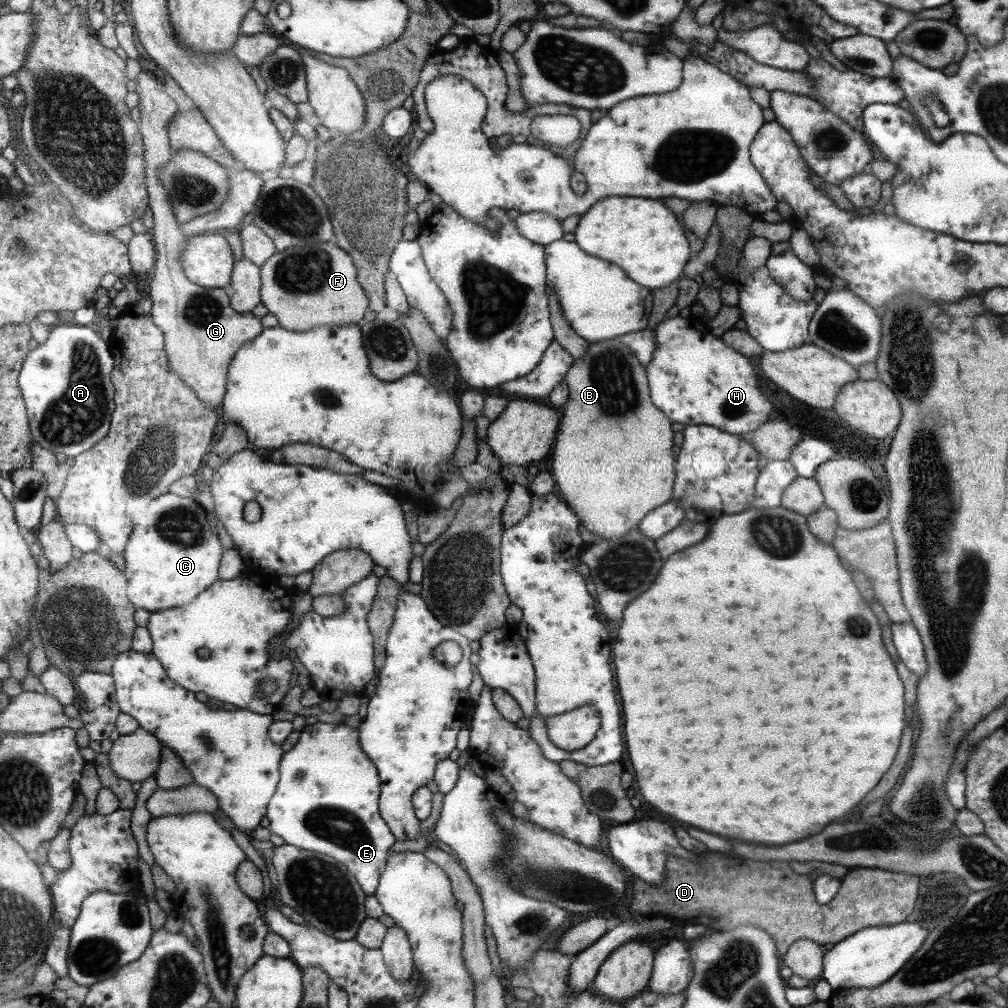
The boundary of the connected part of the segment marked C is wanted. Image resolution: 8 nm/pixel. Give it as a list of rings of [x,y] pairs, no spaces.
[[[170,492],[150,501],[134,525],[134,532],[130,534],[130,544],[126,547],[127,576],[129,578],[130,602],[136,609],[150,612],[178,608],[188,604],[200,593],[212,586],[221,578],[221,560],[224,548],[220,544],[218,534],[212,530],[212,522],[208,514],[190,497],[176,496]]]

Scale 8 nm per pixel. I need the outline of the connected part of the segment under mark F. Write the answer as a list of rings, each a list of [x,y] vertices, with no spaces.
[[[334,240],[290,246],[261,266],[261,302],[285,330],[306,333],[316,326],[357,324],[369,308],[353,257]]]

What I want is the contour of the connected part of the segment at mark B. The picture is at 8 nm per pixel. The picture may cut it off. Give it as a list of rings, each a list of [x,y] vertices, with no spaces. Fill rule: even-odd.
[[[619,337],[616,339],[599,341],[589,344],[589,350],[586,352],[584,359],[574,361],[569,373],[566,374],[564,379],[569,388],[569,400],[564,407],[562,415],[562,426],[558,433],[558,440],[554,443],[554,454],[552,462],[551,476],[556,482],[556,486],[560,488],[560,494],[566,498],[566,502],[577,513],[577,517],[581,519],[584,528],[596,538],[595,542],[600,540],[610,540],[610,538],[618,538],[622,534],[626,534],[630,528],[636,528],[646,517],[647,513],[657,509],[658,506],[666,504],[674,496],[674,456],[672,456],[672,422],[668,415],[662,413],[656,404],[650,402],[650,390],[648,390],[648,380],[646,380],[646,370],[644,366],[636,360],[633,352],[630,351],[622,342]]]

